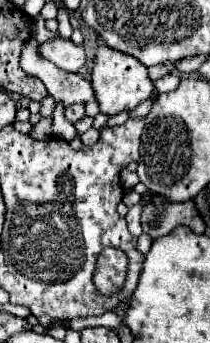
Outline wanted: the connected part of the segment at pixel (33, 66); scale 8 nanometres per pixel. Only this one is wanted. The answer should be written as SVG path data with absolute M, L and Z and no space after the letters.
M30 38L23 46L20 65L25 72L37 76L49 94L53 94L55 102L61 102L63 106L71 106L75 102L91 102L95 100L95 92L91 82L81 78L73 72L61 72L55 64L49 64L49 60L37 56L38 42Z

